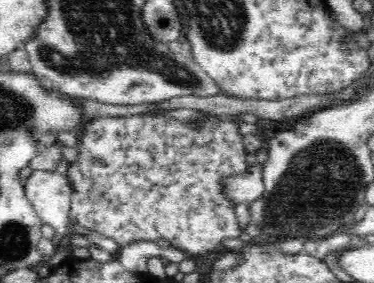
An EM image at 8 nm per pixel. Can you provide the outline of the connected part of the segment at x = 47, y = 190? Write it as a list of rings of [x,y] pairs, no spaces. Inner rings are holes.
[[[35,170],[25,181],[23,188],[25,188],[25,198],[39,216],[39,220],[55,228],[56,236],[53,243],[58,248],[67,239],[67,231],[70,228],[68,213],[71,209],[72,189],[69,188],[68,179],[57,171]]]

